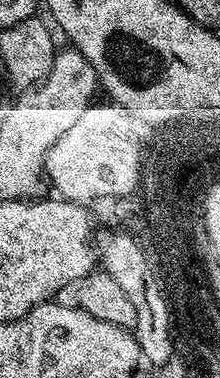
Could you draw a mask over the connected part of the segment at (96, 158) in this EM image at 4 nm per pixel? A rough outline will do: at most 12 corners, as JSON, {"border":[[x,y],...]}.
{"border":[[112,102],[87,106],[47,153],[63,196],[133,186],[142,139]]}

